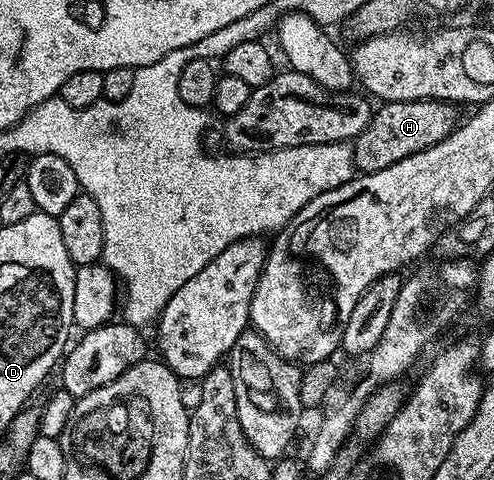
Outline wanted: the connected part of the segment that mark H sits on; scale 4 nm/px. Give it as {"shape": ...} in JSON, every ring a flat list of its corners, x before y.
{"shape":[[443,100,391,101,380,107,374,111,369,125,352,141,353,167,361,174,387,170,387,166,395,166,395,162,403,162,403,158,435,146,452,134,459,123,458,109]]}

